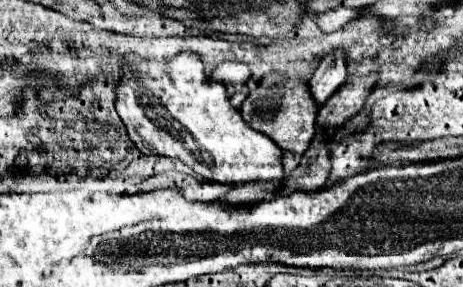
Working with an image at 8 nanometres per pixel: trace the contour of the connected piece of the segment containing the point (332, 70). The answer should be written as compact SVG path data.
M334 50L328 56L324 56L320 68L310 78L310 94L316 100L318 106L322 106L328 96L340 90L340 86L346 82L346 68L344 68L344 50Z

